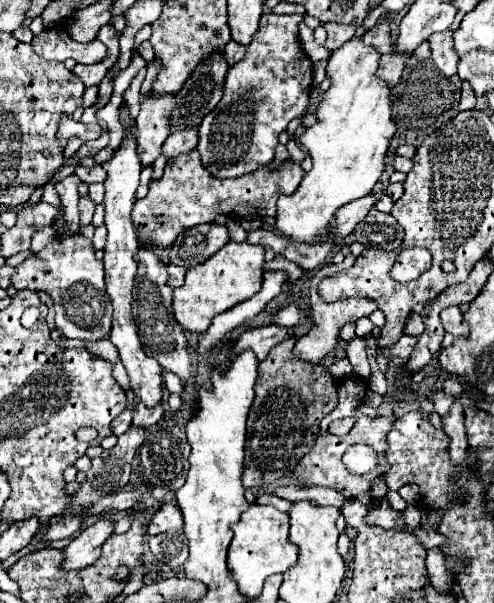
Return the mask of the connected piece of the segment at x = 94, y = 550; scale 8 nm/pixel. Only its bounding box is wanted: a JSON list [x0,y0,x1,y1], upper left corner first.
[63,518,113,570]

